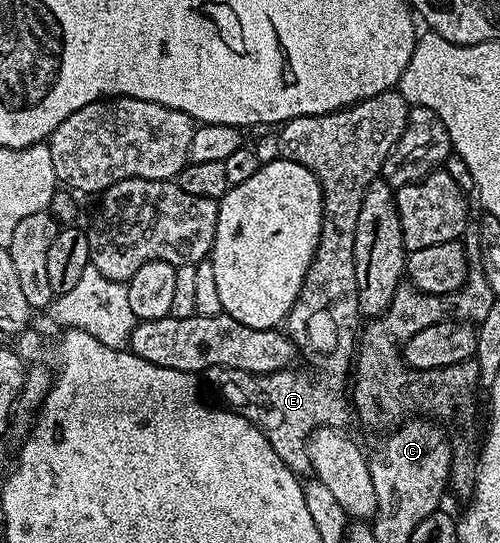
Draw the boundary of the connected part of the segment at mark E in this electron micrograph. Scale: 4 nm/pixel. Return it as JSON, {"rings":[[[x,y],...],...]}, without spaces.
{"rings":[[[393,88],[383,90],[373,98],[363,98],[355,106],[336,110],[333,114],[292,118],[283,123],[278,130],[280,157],[302,164],[302,168],[310,171],[318,180],[324,201],[324,219],[316,241],[316,251],[304,277],[304,287],[300,289],[300,295],[286,319],[286,333],[292,339],[293,346],[302,358],[304,354],[305,360],[316,371],[311,378],[308,374],[295,374],[295,369],[292,368],[279,370],[276,374],[251,374],[215,366],[206,372],[206,378],[210,385],[220,389],[220,394],[224,397],[223,405],[254,423],[266,436],[266,440],[270,440],[270,448],[278,452],[278,460],[282,460],[282,464],[286,464],[286,468],[290,468],[298,476],[313,473],[308,451],[309,436],[324,426],[344,428],[348,422],[348,414],[350,418],[350,402],[345,394],[344,377],[347,374],[349,377],[354,366],[354,355],[358,350],[358,327],[362,322],[360,289],[356,283],[354,268],[354,228],[358,228],[358,212],[362,212],[362,200],[370,184],[381,177],[385,169],[384,161],[387,158],[389,160],[395,151],[397,140],[406,128],[409,109],[409,104],[401,96],[399,89]]]}

